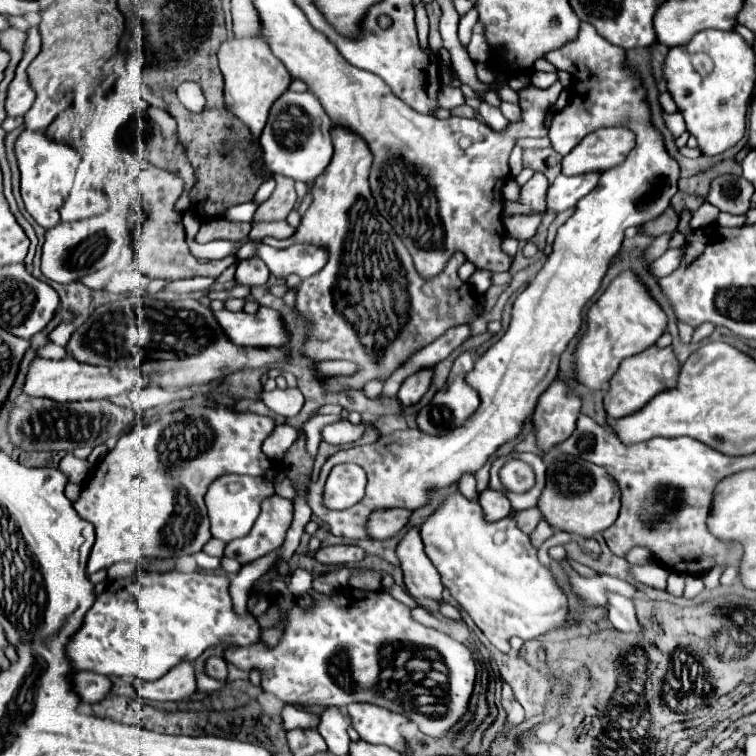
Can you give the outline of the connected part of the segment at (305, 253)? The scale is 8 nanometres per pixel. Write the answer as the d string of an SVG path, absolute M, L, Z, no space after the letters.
M258 242L256 254L266 262L266 266L276 278L286 278L288 274L298 274L302 280L322 270L328 262L328 250L324 246L292 244L286 250L276 250Z

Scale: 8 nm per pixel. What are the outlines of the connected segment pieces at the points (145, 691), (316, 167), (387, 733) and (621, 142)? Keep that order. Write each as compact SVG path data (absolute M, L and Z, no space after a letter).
M180 662L178 666L168 670L168 676L164 674L162 678L154 682L134 680L134 686L138 694L146 700L166 702L166 700L190 698L196 692L196 678L194 678L192 662Z
M286 90L270 108L270 116L264 128L264 162L266 168L272 174L282 174L282 176L290 176L294 180L302 180L302 182L312 182L316 180L318 174L322 174L326 170L326 166L330 164L332 158L332 140L330 140L330 126L332 120L328 118L328 114L324 112L322 104L318 102L318 98L312 92L292 92Z
M352 702L346 706L346 712L362 740L370 744L386 744L390 748L396 748L402 742L398 726L406 720L404 716L368 702Z
M598 128L562 158L562 174L578 176L588 172L606 172L622 164L632 148L634 134L628 128Z

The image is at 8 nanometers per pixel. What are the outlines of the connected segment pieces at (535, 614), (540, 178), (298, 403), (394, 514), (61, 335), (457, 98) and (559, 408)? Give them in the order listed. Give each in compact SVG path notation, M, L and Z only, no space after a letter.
M456 490L440 502L434 514L426 518L420 528L420 536L426 556L442 576L444 588L450 590L452 598L460 604L460 608L468 612L474 624L498 650L508 652L508 638L512 636L520 636L522 640L534 640L570 622L566 592L558 586L552 570L538 560L538 550L532 546L530 536L524 534L510 516L498 522L486 522L482 518L478 500L468 500Z
M536 172L520 188L520 200L514 204L514 214L544 212L546 210L546 188L548 188L548 178L540 172Z
M276 388L272 392L264 392L264 404L272 412L290 418L290 416L296 416L302 410L304 396L298 388L286 388L286 390Z
M378 508L366 518L364 530L366 534L370 534L370 538L378 538L378 540L392 538L402 526L408 524L410 514L412 512L404 508L384 508L384 510Z
M68 322L68 324L60 324L60 326L50 334L50 340L52 340L54 344L58 344L58 346L68 346L72 332L74 332L74 326L72 326L70 322Z
M443 86L438 92L438 104L448 110L452 110L465 103L465 97L460 89Z
M554 382L538 398L532 424L536 430L536 446L542 452L550 452L554 446L568 440L576 430L580 398L572 390L576 388L566 388L562 382Z

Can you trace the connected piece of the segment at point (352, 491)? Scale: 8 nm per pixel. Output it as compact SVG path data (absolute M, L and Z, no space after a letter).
M358 464L335 466L324 487L324 504L334 510L344 510L354 506L366 486L366 472Z

